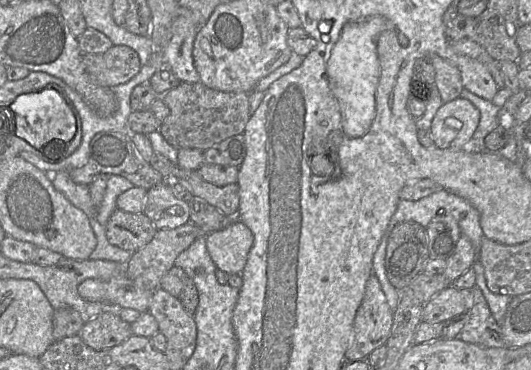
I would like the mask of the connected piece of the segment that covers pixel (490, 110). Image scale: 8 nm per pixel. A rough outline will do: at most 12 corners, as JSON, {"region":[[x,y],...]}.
{"region":[[465,88],[459,97],[479,111],[470,147],[482,147],[500,123],[501,108]]}

